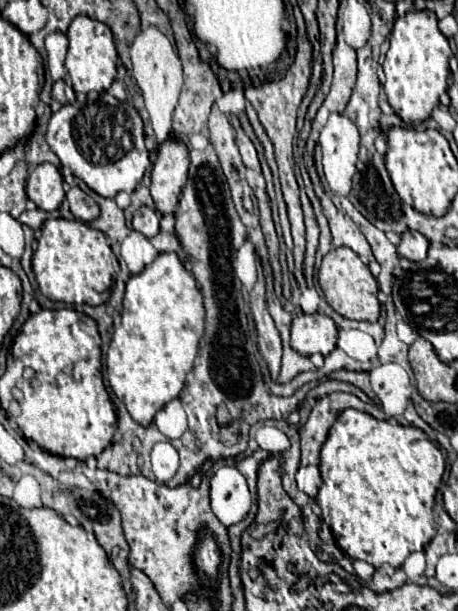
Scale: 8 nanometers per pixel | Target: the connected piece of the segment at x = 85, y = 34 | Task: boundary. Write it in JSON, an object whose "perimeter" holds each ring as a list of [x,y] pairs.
{"perimeter":[[[77,16],[69,30],[67,30],[67,40],[69,40],[69,50],[65,58],[65,68],[69,72],[71,84],[75,92],[103,92],[107,90],[117,74],[117,50],[113,42],[113,34],[109,26],[103,22],[91,20],[89,16]]]}

